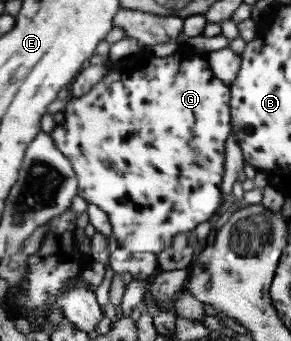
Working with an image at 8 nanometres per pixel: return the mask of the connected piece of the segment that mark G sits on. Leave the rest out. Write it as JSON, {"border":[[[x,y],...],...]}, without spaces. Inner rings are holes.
{"border":[[[198,51],[186,55],[174,52],[165,57],[153,56],[145,61],[131,59],[127,65],[116,67],[114,73],[116,73],[114,77],[102,79],[84,97],[72,98],[65,107],[63,124],[56,125],[50,132],[50,136],[54,138],[58,150],[69,157],[72,162],[72,167],[75,169],[79,181],[79,196],[103,210],[109,217],[112,234],[117,238],[118,247],[123,247],[132,253],[159,254],[171,247],[176,236],[194,231],[200,223],[211,221],[216,213],[225,208],[226,201],[222,185],[227,167],[227,141],[233,130],[231,87],[215,77],[206,54],[201,54]]]}

